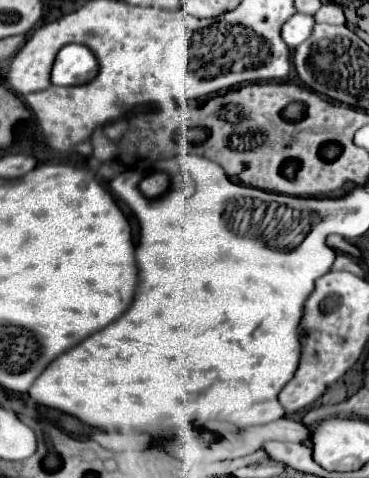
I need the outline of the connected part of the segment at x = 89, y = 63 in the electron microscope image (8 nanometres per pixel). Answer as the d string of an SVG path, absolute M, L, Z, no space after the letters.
M64 45L52 67L54 85L84 85L98 75L96 57L84 45Z

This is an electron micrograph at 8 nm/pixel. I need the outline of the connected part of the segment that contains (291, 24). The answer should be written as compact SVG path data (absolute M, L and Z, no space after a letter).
M304 13L292 15L282 25L282 39L290 47L290 51L294 51L300 43L304 43L310 37L312 27L314 27L314 19L310 15L304 15Z

